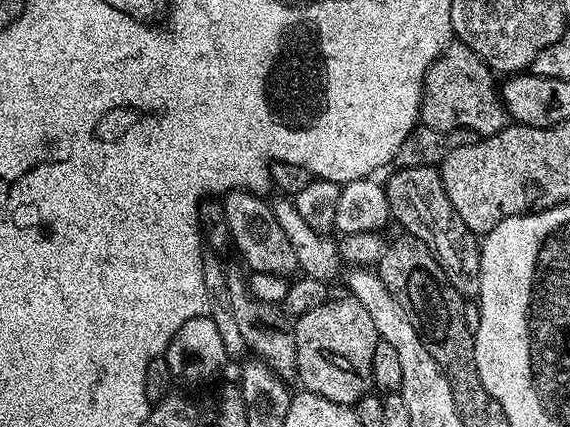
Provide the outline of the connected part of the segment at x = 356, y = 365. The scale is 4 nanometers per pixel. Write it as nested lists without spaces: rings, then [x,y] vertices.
[[[351,294],[345,300],[329,299],[327,304],[314,306],[306,314],[295,317],[296,333],[296,375],[299,383],[315,396],[326,398],[335,404],[355,406],[361,398],[373,391],[372,363],[374,362],[374,346],[378,346],[380,335],[374,330],[374,318],[370,318],[370,310],[362,306]]]

